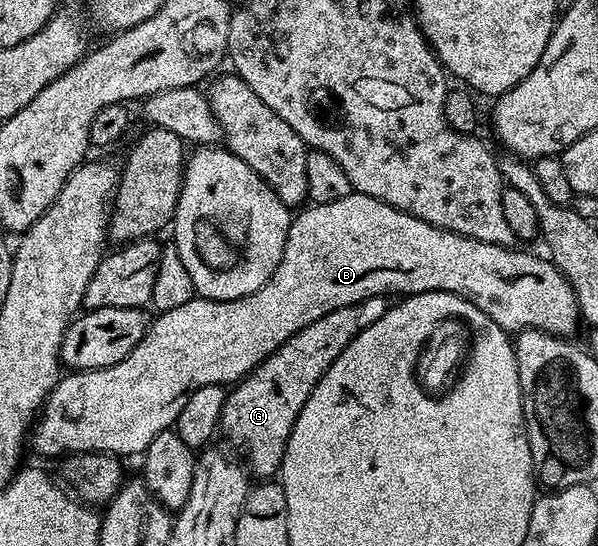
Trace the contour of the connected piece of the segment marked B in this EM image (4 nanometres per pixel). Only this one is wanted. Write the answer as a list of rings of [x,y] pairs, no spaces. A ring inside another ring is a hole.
[[[356,192],[343,196],[343,200],[331,200],[331,204],[306,205],[301,212],[298,218],[296,215],[290,221],[287,244],[275,272],[258,290],[226,302],[195,296],[180,308],[162,310],[150,321],[143,340],[139,340],[119,364],[66,373],[45,397],[45,404],[31,430],[31,446],[45,458],[60,459],[86,452],[144,455],[151,440],[176,423],[192,391],[204,386],[240,382],[268,354],[295,336],[295,332],[319,320],[319,316],[327,316],[327,312],[335,312],[335,308],[371,296],[408,296],[438,290],[475,304],[507,332],[541,330],[544,334],[568,339],[577,330],[581,318],[577,297],[561,269],[548,257],[540,258],[518,248],[487,244],[456,234],[454,230],[441,230],[385,202]]]

